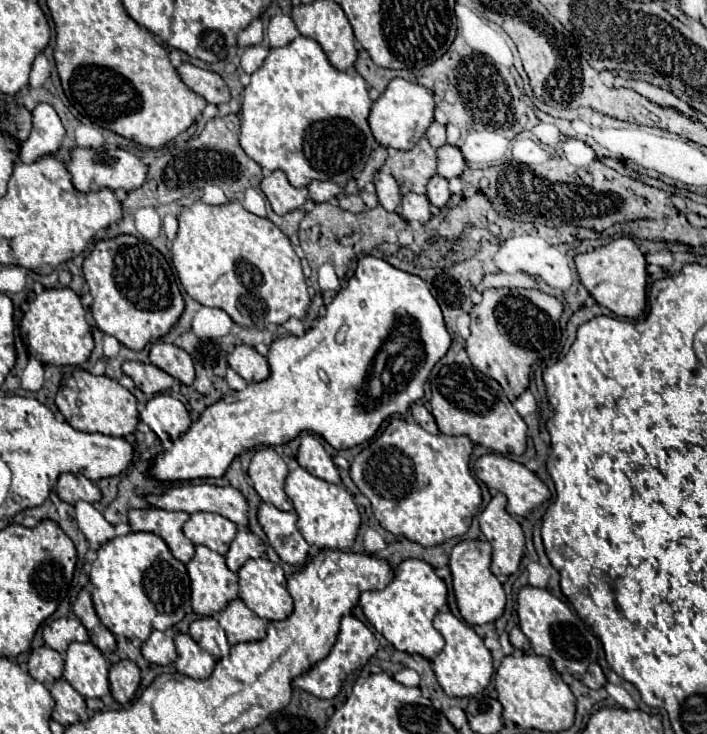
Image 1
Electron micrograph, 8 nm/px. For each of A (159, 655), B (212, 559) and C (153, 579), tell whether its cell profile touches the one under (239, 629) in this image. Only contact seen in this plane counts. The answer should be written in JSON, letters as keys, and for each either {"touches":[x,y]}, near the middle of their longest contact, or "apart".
{"A":"apart","B":{"touches":[226,606]},"C":"apart"}

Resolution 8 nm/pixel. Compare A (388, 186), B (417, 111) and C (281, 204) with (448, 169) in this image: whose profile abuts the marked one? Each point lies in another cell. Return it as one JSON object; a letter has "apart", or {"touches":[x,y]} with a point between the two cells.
{"A":"apart","B":"apart","C":"apart"}

